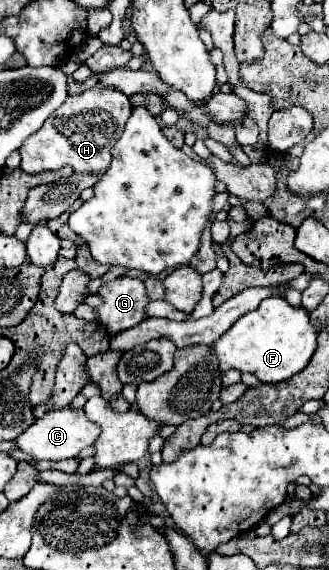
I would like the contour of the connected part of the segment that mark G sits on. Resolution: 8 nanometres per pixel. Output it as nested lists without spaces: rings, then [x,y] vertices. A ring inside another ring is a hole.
[[[119,277],[99,287],[99,295],[103,297],[103,305],[97,307],[97,315],[107,333],[115,335],[125,329],[141,323],[147,307],[147,297],[143,289],[143,281],[131,277]]]

